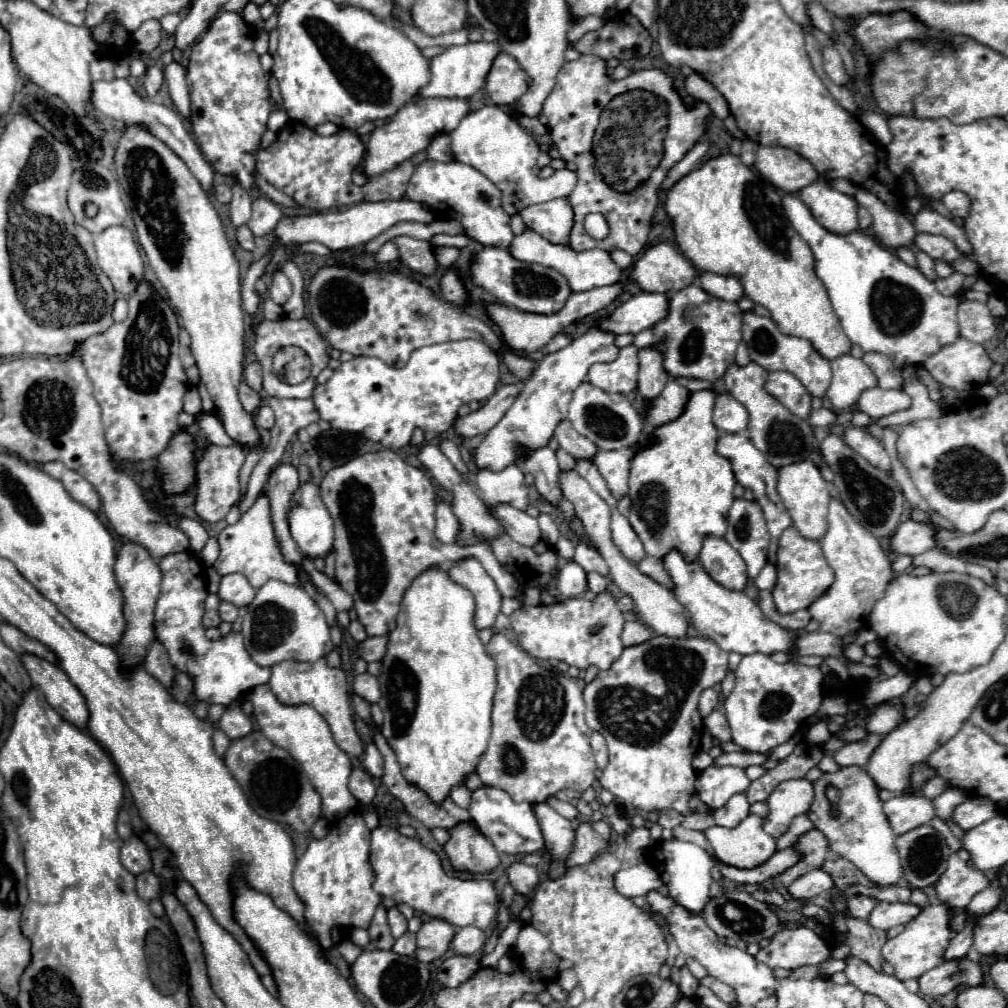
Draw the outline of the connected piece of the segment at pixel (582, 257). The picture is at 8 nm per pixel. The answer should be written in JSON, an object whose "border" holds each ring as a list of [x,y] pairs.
{"border":[[[525,229],[521,235],[517,235],[509,247],[509,253],[519,261],[531,261],[531,263],[539,263],[545,267],[553,267],[563,277],[567,277],[567,281],[571,283],[571,293],[589,291],[595,287],[603,287],[607,283],[617,283],[621,279],[621,269],[615,265],[615,261],[611,259],[611,255],[607,251],[591,249],[591,251],[577,253],[569,245],[555,245],[555,243],[543,239],[533,229]]]}

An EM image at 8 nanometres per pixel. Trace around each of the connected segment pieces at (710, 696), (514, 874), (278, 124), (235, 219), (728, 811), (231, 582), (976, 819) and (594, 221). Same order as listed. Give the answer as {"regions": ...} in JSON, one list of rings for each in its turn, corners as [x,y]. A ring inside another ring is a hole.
{"regions":[[[[705,689],[699,697],[699,713],[705,719],[719,705],[719,695],[715,689]]],[[[521,861],[509,865],[507,877],[509,877],[509,883],[515,887],[515,891],[521,893],[521,895],[531,895],[533,889],[537,887],[537,883],[539,883],[537,869],[531,867],[531,865],[525,865]]],[[[275,109],[275,111],[271,113],[271,117],[269,117],[267,127],[269,127],[271,131],[279,131],[287,121],[289,121],[289,115],[287,115],[283,109]]],[[[239,183],[233,185],[233,199],[229,203],[229,211],[231,211],[231,223],[235,227],[247,225],[247,221],[251,219],[251,195],[249,191],[245,191]]],[[[737,793],[721,809],[713,811],[711,815],[713,815],[715,825],[735,827],[735,825],[739,825],[749,815],[749,801],[747,801],[745,793]]],[[[231,573],[231,575],[225,575],[221,579],[219,597],[223,601],[229,601],[229,603],[237,605],[237,607],[245,607],[255,597],[255,589],[247,583],[247,579],[243,579],[243,575]]],[[[969,797],[967,801],[963,801],[959,807],[955,807],[951,819],[963,829],[969,831],[973,827],[977,827],[979,823],[985,823],[987,819],[995,817],[997,805],[985,797]]],[[[591,213],[585,217],[585,233],[593,239],[605,239],[609,235],[609,225],[601,213]]]]}

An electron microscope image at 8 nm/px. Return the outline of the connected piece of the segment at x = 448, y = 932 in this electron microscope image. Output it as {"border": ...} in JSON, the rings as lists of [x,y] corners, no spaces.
{"border":[[[431,919],[421,925],[417,933],[417,951],[415,959],[421,963],[431,963],[445,955],[451,943],[451,935],[455,935],[455,927],[441,919]]]}

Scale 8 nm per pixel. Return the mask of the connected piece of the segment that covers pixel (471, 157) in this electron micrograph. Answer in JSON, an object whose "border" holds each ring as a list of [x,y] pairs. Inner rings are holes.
{"border":[[[485,105],[477,111],[471,111],[463,117],[459,127],[451,131],[451,151],[457,161],[467,163],[487,175],[503,193],[503,209],[513,215],[523,207],[545,203],[551,199],[567,197],[575,185],[577,175],[571,169],[559,169],[549,179],[539,179],[537,173],[537,157],[541,153],[537,141],[501,107]]]}

